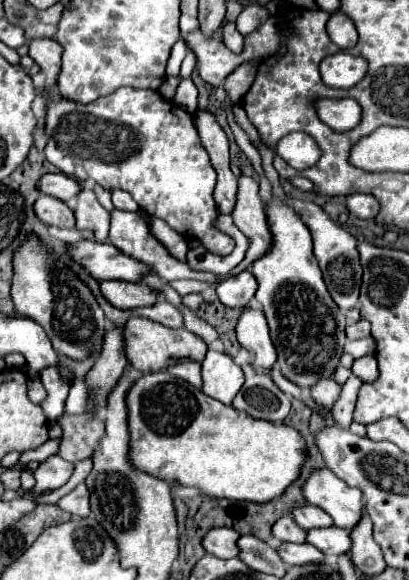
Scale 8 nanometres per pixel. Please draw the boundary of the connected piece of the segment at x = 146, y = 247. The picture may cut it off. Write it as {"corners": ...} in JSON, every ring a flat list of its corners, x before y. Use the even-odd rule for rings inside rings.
{"corners":[[114,208,110,212,110,242,118,250,124,250,126,254,140,258,140,262,148,262,148,266,152,266,152,272,164,280,172,282,172,280,180,280,180,278,194,278,194,280,212,280,214,278,214,274,192,270,188,264,170,256,170,252,164,246,160,246,160,242,150,234,150,214,146,214,144,210,124,212,124,210]]}

